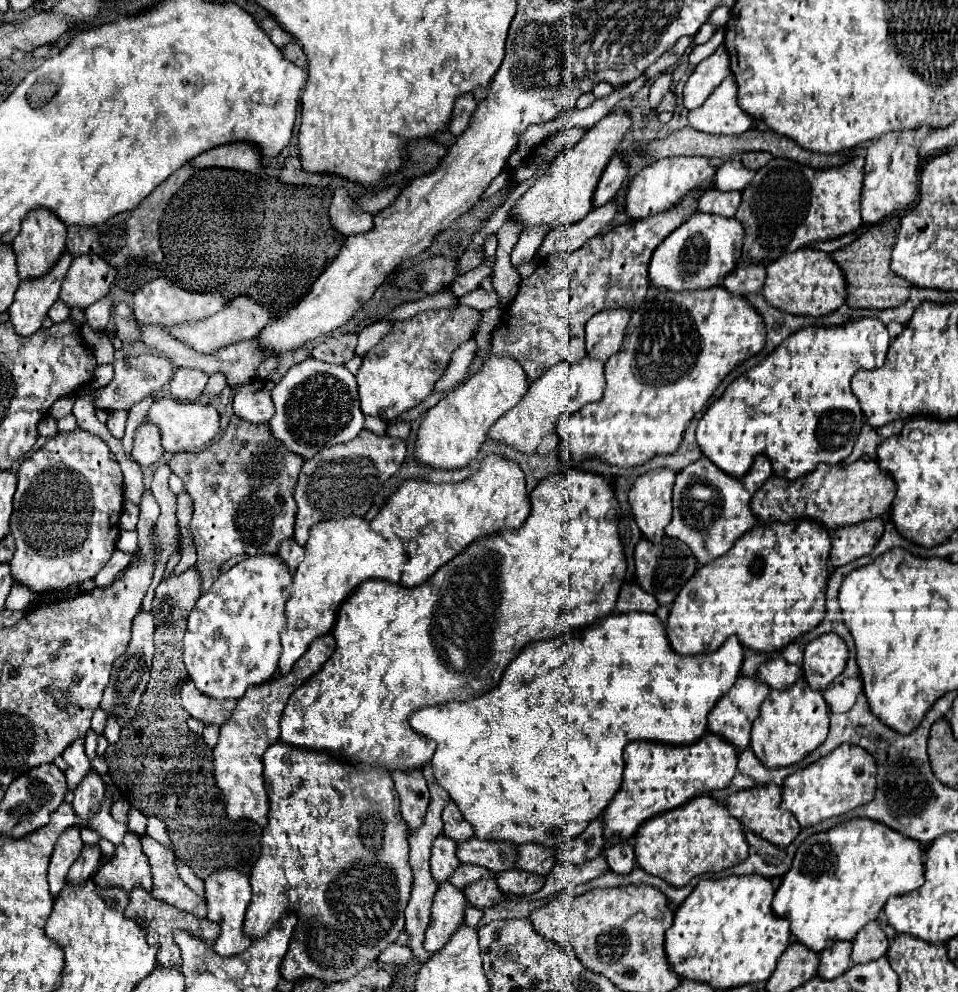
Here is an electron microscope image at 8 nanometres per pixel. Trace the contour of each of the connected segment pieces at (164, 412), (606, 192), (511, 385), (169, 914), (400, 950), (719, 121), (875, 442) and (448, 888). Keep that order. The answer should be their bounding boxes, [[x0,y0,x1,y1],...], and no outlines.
[[145,398,221,452],[593,156,629,208],[415,307,529,470],[125,886,221,966],[379,944,411,964],[689,76,753,134],[845,424,881,462],[423,882,467,952]]

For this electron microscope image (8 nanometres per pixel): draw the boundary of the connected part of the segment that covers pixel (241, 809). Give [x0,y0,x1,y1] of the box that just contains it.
[213,634,335,826]

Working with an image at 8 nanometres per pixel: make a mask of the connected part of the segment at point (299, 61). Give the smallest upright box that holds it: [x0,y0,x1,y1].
[283,42,307,70]

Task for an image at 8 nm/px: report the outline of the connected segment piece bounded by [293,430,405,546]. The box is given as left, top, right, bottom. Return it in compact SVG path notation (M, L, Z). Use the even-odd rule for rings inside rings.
M361 430L361 434L349 442L325 448L313 458L305 460L299 484L295 488L297 502L297 520L295 520L295 540L305 546L309 528L321 520L345 518L345 516L361 516L365 514L383 482L393 476L405 458L405 442L401 438L391 438L387 434L377 436L369 430Z

